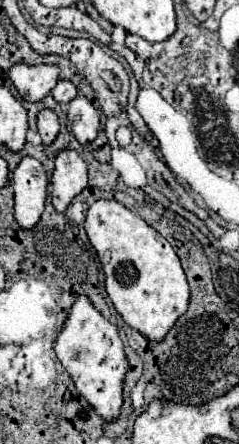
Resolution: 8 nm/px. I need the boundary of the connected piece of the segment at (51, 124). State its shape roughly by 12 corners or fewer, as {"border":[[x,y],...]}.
{"border":[[52,109],[38,113],[38,133],[44,145],[56,139],[60,129]]}

